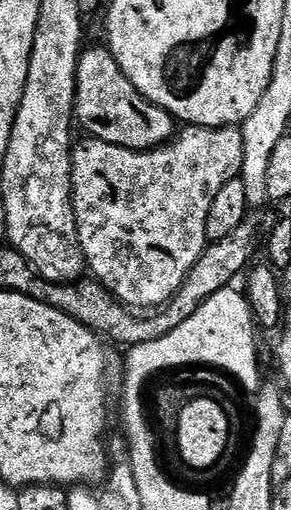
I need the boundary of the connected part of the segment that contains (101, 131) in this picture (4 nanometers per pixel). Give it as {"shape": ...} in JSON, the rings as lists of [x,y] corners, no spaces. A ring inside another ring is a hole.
{"shape":[[[105,45],[86,46],[81,52],[77,63],[75,119],[86,136],[132,151],[151,151],[168,144],[175,134],[173,116],[137,92]]]}

